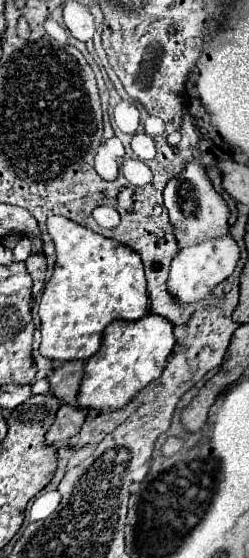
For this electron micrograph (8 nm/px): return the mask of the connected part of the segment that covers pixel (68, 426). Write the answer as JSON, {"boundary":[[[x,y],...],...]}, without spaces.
{"boundary":[[[61,405],[53,425],[49,427],[49,431],[45,435],[45,443],[47,445],[61,445],[65,439],[77,435],[81,431],[85,417],[87,417],[87,411],[77,409],[77,407],[69,407],[69,405]]]}

